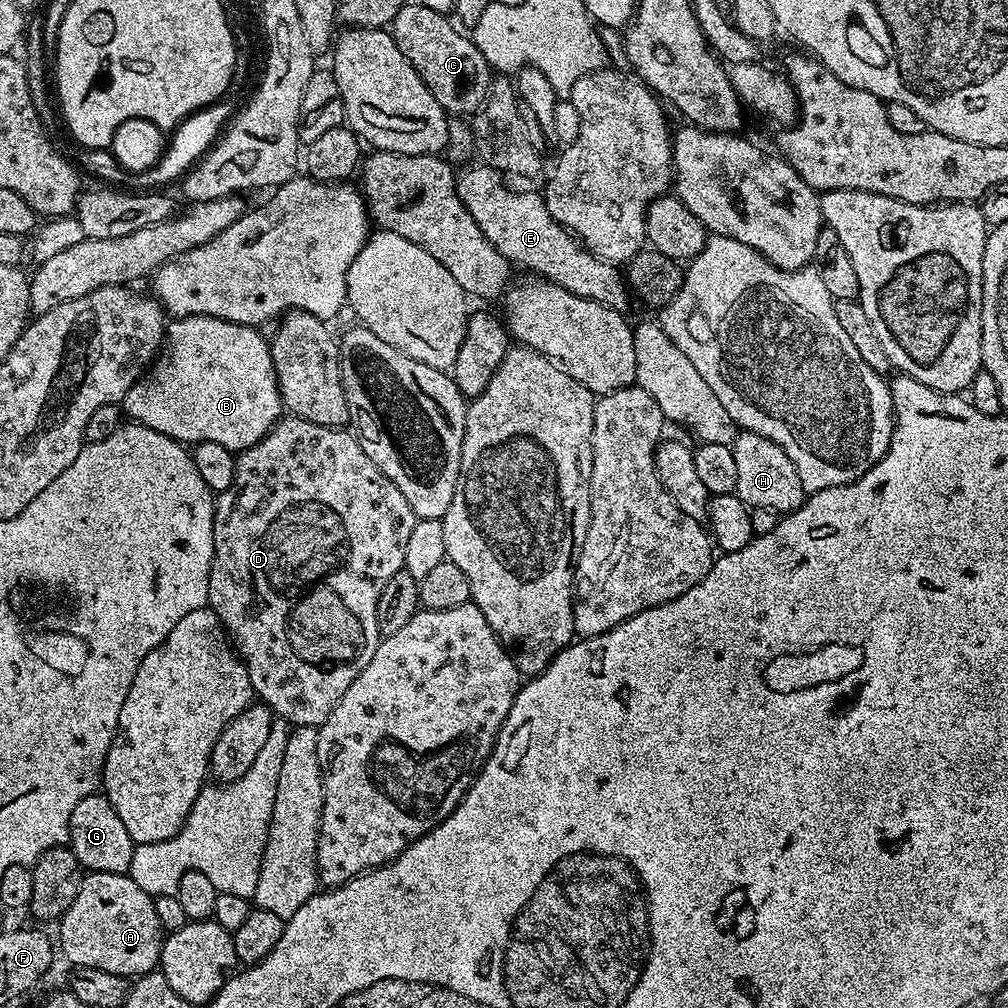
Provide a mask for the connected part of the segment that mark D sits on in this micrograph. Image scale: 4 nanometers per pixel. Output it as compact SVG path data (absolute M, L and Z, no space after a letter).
M285 415L277 420L275 426L245 452L236 456L234 482L230 482L230 490L219 493L215 497L214 510L214 554L212 555L212 569L210 570L210 586L208 587L207 607L215 612L224 631L228 633L239 657L243 660L246 670L250 674L253 693L279 719L288 721L289 725L301 728L316 728L324 724L326 718L338 706L342 694L350 690L350 682L370 666L370 658L374 658L374 650L381 642L378 630L378 598L382 594L386 582L394 578L404 567L406 546L410 533L416 525L416 515L402 495L402 490L362 450L359 439L347 427L331 428L318 426L318 422L304 420L300 416Z

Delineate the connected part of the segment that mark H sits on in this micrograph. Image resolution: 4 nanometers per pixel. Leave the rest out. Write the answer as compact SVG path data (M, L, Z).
M741 431L730 447L734 454L734 466L738 466L735 495L749 509L765 508L768 512L787 514L804 505L806 493L802 478L798 478L798 470L794 462L790 462L786 450L782 450L782 446L757 432Z

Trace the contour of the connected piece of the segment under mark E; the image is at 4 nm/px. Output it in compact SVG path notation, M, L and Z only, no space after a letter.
M477 163L477 168L460 172L456 189L474 222L490 241L513 265L528 268L529 273L578 294L582 298L596 300L617 310L627 309L630 289L621 269L607 260L600 260L588 251L567 228L546 210L544 197L539 191L515 192L507 188L505 177L489 164Z

